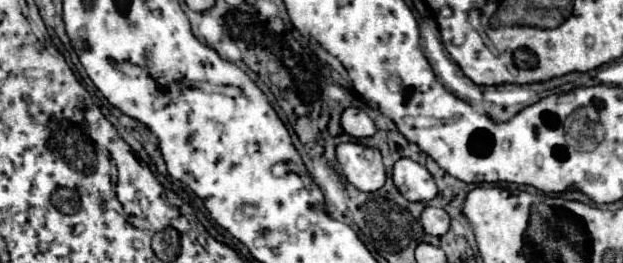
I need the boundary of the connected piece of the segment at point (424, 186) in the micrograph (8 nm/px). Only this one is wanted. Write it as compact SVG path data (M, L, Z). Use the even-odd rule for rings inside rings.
M399 159L393 167L393 181L401 195L409 201L431 201L437 195L437 185L431 173L413 159Z

